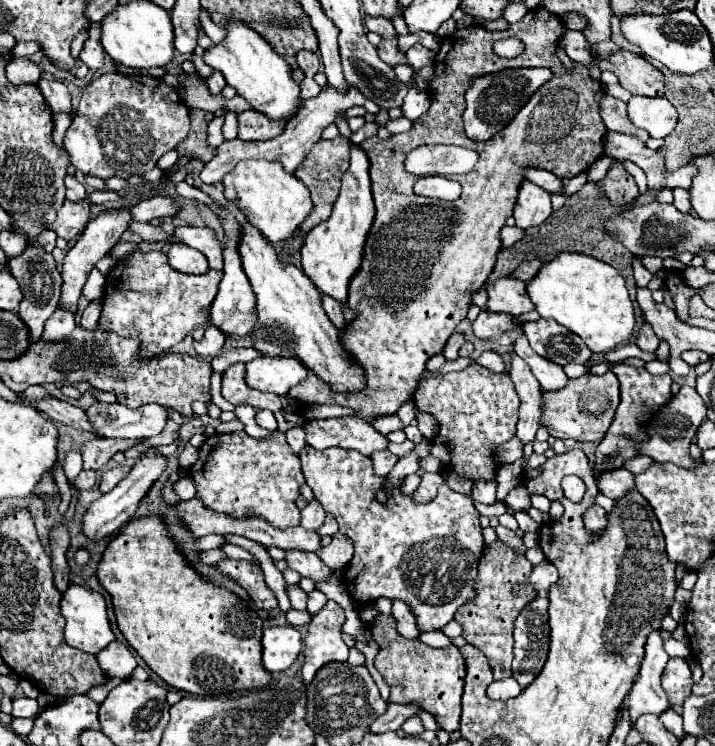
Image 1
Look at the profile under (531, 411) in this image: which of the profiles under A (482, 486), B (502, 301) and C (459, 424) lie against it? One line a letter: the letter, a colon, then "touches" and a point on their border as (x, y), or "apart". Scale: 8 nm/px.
A: apart
B: apart
C: touches (519, 401)

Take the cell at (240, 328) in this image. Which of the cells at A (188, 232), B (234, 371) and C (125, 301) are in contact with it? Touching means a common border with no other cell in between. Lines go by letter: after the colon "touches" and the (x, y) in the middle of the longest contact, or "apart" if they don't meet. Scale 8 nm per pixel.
A: touches (222, 259)
B: apart
C: touches (217, 289)

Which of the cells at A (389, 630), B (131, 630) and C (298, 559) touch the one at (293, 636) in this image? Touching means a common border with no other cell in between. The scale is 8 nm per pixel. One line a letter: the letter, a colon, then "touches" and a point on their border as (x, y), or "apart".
A: apart
B: touches (261, 655)
C: apart

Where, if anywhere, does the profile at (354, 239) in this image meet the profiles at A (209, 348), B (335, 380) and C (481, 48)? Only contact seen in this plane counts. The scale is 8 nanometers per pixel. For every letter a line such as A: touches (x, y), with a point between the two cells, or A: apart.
A: apart
B: touches (311, 281)
C: touches (372, 222)

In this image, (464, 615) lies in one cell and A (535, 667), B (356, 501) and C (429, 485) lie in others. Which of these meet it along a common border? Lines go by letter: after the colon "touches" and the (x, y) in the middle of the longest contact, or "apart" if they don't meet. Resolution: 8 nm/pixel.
A: touches (513, 633)
B: touches (473, 585)
C: apart

